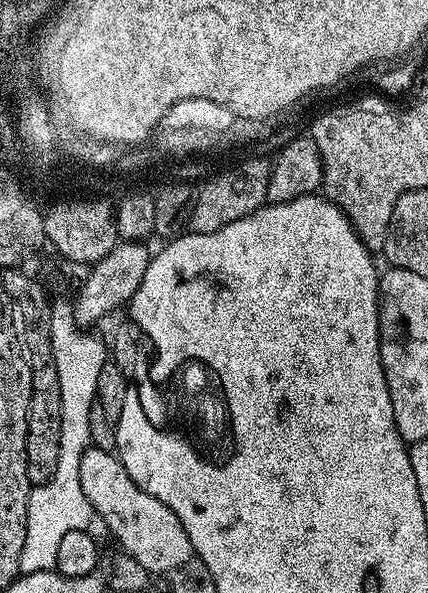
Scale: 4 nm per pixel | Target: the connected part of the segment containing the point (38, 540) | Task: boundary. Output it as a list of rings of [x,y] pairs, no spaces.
[[[58,310],[50,313],[52,354],[56,358],[56,378],[60,378],[60,460],[47,484],[31,487],[24,550],[20,550],[19,573],[54,572],[60,541],[68,530],[89,529],[92,509],[80,486],[80,458],[91,445],[88,414],[96,403],[96,381],[108,362],[108,344],[98,336],[85,336],[73,315]]]

